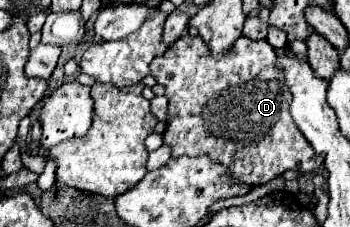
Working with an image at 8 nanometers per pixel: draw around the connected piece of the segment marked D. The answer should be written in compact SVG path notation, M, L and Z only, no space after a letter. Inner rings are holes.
M184 34L176 40L162 56L156 56L150 62L152 76L158 84L166 86L168 112L166 112L166 132L164 144L170 146L172 158L180 156L208 156L218 164L224 164L236 180L248 186L260 186L276 178L286 170L296 170L300 174L312 174L322 162L324 154L316 154L310 142L292 122L288 112L290 90L284 82L282 70L274 66L276 50L268 40L248 40L246 36L238 38L228 54L222 58L212 58L208 46L200 36Z

